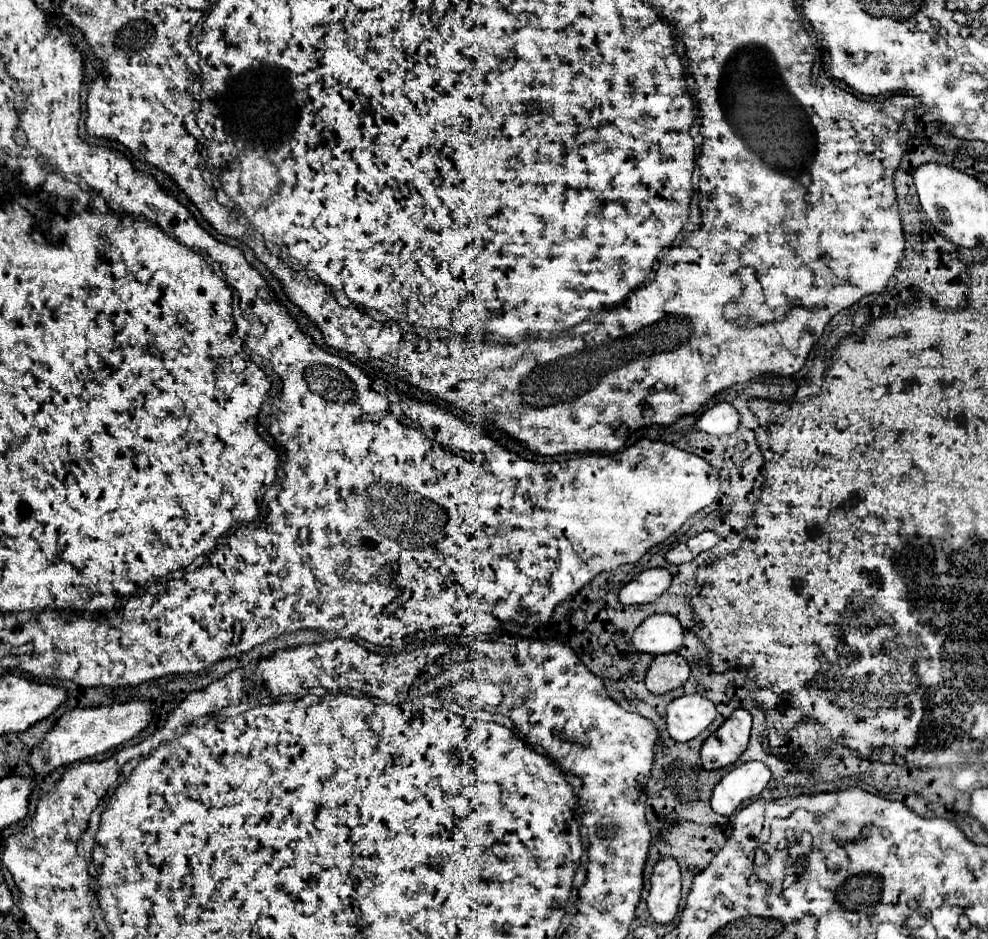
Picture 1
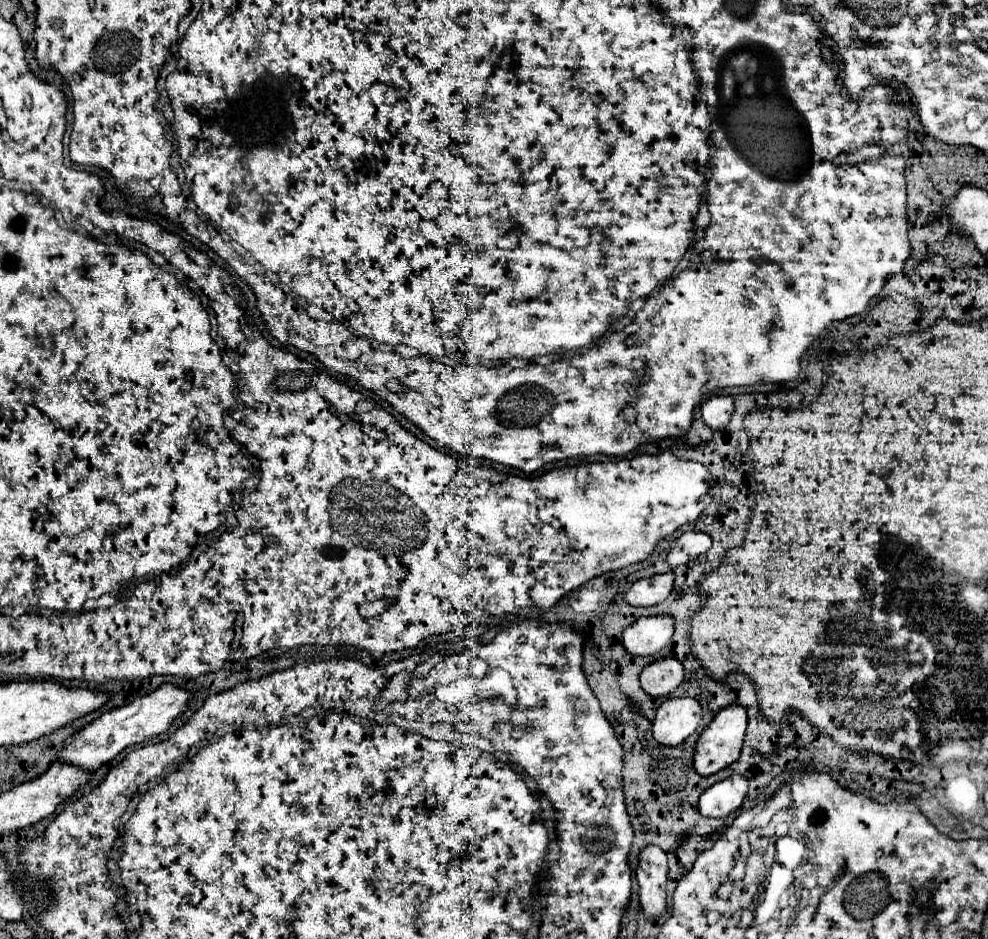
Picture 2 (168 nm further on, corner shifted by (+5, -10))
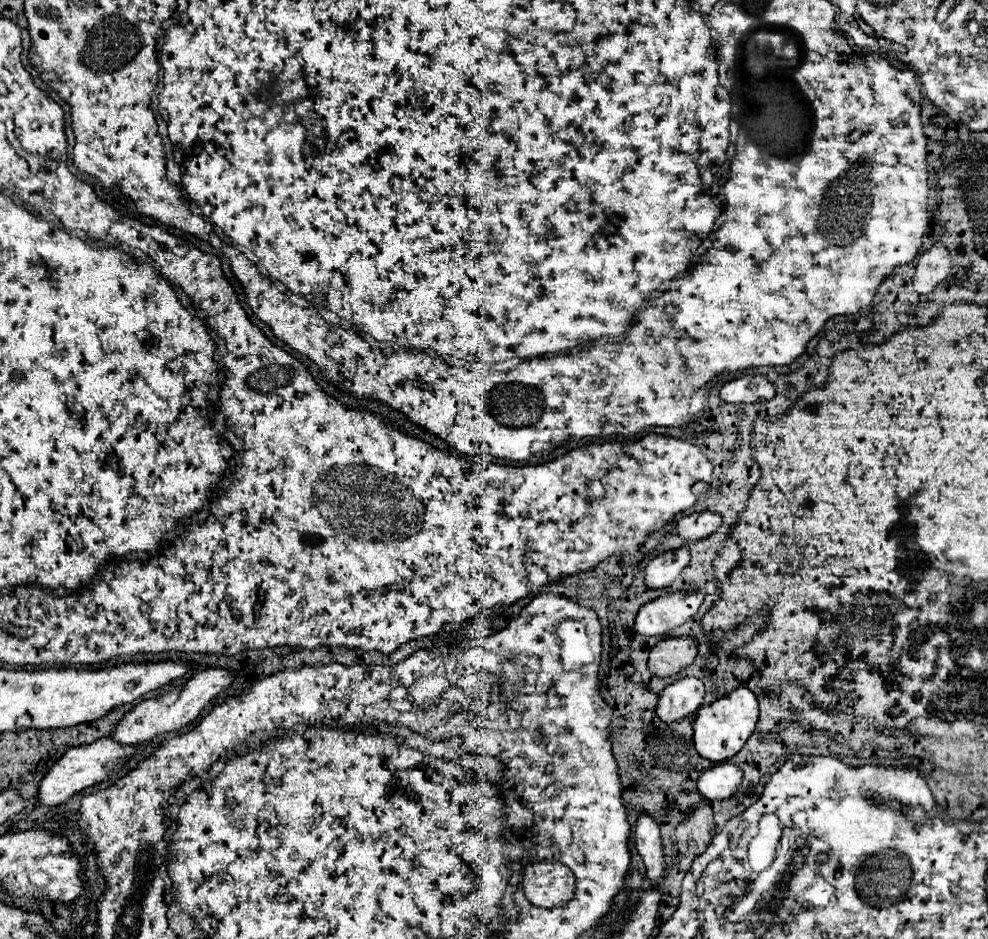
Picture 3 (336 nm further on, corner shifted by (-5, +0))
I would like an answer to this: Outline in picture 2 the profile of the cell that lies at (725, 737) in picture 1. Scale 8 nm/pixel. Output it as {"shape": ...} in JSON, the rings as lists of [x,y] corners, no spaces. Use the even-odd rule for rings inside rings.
{"shape":[[[730,704],[712,718],[698,736],[694,748],[694,768],[700,776],[716,774],[736,762],[744,742],[746,724],[746,708],[740,704]]]}

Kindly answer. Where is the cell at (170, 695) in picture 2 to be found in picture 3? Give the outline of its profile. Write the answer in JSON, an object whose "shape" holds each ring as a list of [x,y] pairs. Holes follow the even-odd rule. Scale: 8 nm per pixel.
{"shape":[[[222,668],[202,670],[202,672],[194,674],[184,686],[174,686],[174,688],[166,690],[164,694],[158,694],[156,698],[142,700],[136,708],[132,708],[118,722],[118,728],[114,728],[114,736],[110,736],[110,738],[124,744],[124,746],[132,746],[132,744],[138,744],[138,742],[148,742],[156,734],[180,730],[182,726],[196,720],[196,716],[210,704],[210,700],[216,694],[220,694],[232,680],[234,680],[234,674],[228,672],[228,670],[222,670]]]}

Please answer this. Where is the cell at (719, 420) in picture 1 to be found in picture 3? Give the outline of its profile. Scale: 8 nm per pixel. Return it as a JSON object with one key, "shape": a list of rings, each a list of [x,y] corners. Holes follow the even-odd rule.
{"shape":[[[740,376],[720,390],[720,400],[730,404],[740,402],[762,402],[774,396],[774,386],[766,380],[766,376]]]}

